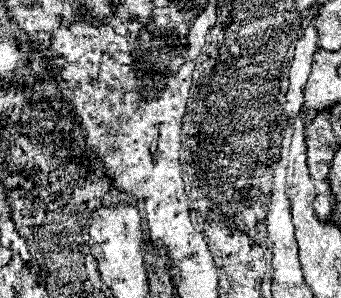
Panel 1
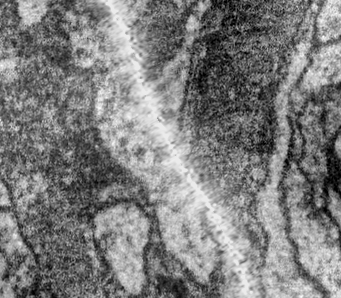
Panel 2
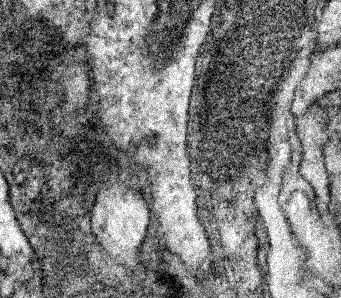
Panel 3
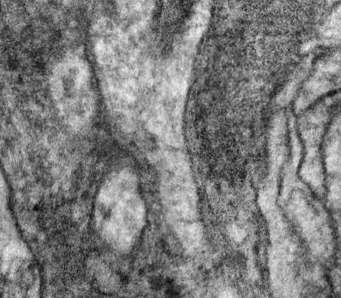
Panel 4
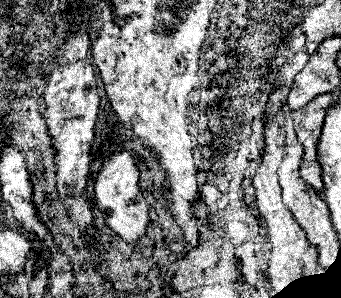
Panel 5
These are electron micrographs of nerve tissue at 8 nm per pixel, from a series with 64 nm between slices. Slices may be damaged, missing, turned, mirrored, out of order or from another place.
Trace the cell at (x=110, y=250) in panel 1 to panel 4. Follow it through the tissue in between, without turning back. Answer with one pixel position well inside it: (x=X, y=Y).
(x=119, y=214)

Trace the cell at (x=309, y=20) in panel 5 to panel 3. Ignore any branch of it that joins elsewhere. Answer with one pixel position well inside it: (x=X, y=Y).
(x=336, y=27)

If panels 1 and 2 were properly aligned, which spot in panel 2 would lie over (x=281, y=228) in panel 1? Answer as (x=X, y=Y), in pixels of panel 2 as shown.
(x=276, y=225)

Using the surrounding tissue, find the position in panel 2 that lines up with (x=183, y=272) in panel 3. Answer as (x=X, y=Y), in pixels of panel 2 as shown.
(x=187, y=278)

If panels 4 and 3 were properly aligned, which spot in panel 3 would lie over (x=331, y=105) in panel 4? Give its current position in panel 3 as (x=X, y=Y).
(x=327, y=105)

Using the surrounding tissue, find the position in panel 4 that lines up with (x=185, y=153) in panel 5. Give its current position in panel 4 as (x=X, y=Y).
(x=185, y=156)

